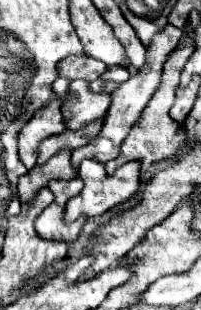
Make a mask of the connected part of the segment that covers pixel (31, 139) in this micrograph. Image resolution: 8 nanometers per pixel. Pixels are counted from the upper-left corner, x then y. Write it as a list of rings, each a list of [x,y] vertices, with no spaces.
[[[53,95],[53,99],[39,109],[19,131],[17,143],[19,143],[19,159],[27,169],[35,167],[37,161],[37,147],[43,139],[49,135],[59,135],[63,133],[63,115],[61,115],[61,105],[65,97],[59,99]]]

